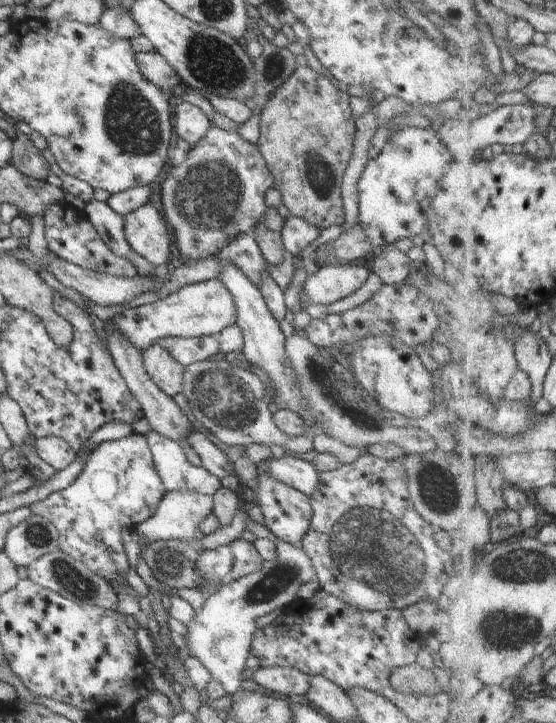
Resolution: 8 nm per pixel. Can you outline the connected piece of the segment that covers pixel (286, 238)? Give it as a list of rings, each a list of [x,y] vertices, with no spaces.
[[[290,215],[284,219],[281,240],[285,253],[289,256],[300,255],[302,249],[317,240],[322,232],[302,218]]]

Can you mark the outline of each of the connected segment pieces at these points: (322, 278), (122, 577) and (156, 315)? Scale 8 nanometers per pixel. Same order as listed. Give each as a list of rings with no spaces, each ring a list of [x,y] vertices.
[[[358,264],[326,265],[307,278],[302,293],[311,304],[328,306],[354,294],[366,283],[370,274]]]
[[[135,431],[126,438],[102,442],[89,454],[82,473],[71,486],[30,504],[33,515],[48,520],[56,528],[58,548],[106,580],[117,594],[116,588],[127,582],[129,571],[122,528],[135,531],[139,523],[156,514],[165,496],[152,456],[150,441]]]
[[[218,279],[198,282],[184,286],[156,302],[125,309],[108,320],[112,328],[132,342],[138,350],[149,348],[154,340],[168,337],[200,338],[206,335],[216,336],[224,328],[236,324],[236,308],[234,298],[226,290],[226,286]]]

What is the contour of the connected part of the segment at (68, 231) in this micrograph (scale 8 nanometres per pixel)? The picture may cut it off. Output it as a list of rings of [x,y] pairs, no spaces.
[[[66,200],[56,205],[48,206],[43,215],[44,236],[47,242],[47,250],[56,257],[66,260],[75,266],[96,273],[113,275],[119,278],[131,278],[137,276],[136,266],[128,260],[115,254],[100,239],[95,227],[88,220],[83,210],[69,204]]]

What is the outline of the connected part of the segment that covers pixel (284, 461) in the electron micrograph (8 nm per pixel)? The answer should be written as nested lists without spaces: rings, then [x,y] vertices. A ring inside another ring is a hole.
[[[283,454],[280,458],[268,459],[264,470],[278,482],[282,482],[308,497],[316,492],[319,473],[310,462],[306,462],[294,454]]]

